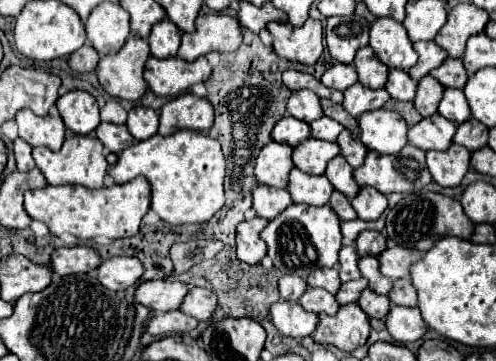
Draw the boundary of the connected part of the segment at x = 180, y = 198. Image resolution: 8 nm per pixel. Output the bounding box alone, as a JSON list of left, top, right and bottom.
[110,130,226,224]

